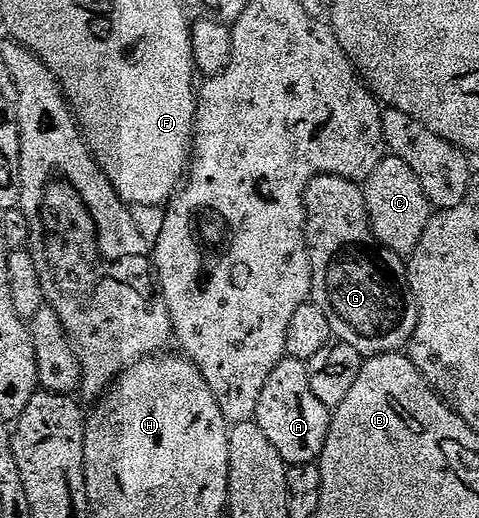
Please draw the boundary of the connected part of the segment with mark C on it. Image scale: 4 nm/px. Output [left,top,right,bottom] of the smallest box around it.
[363,155,431,254]

